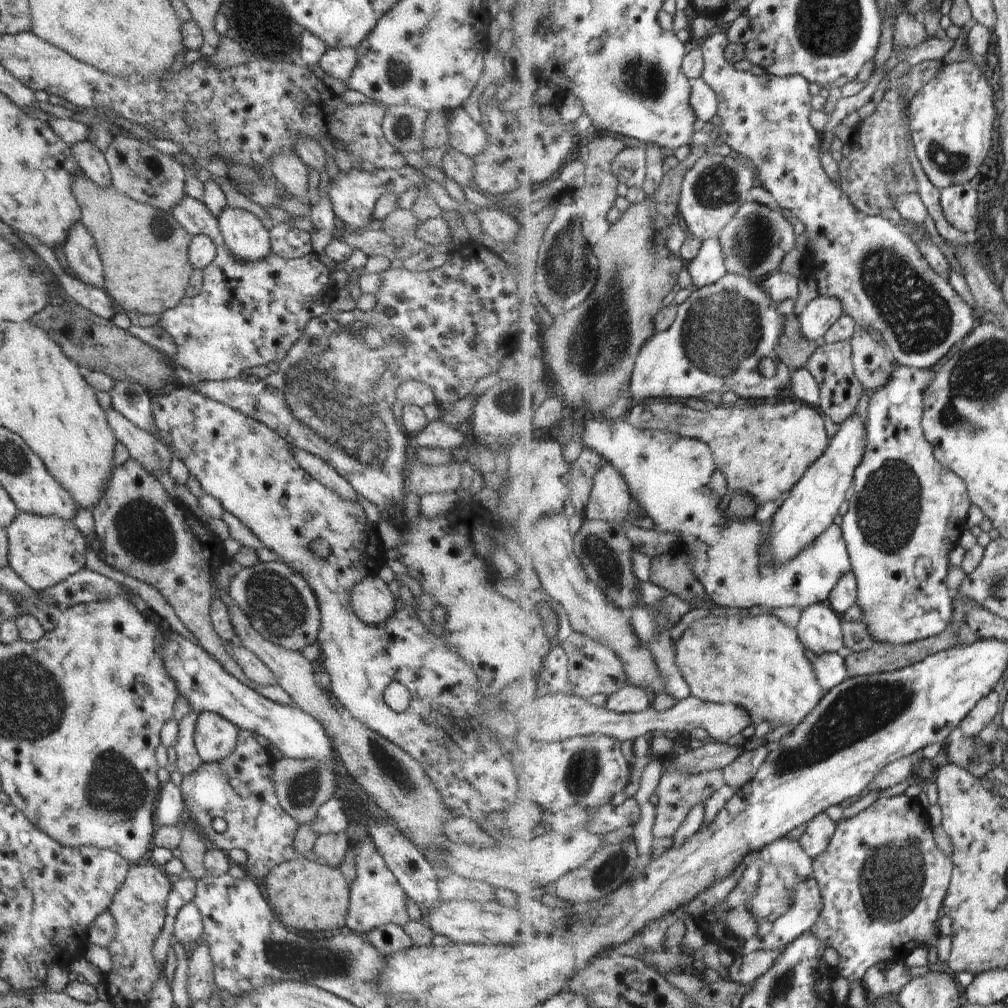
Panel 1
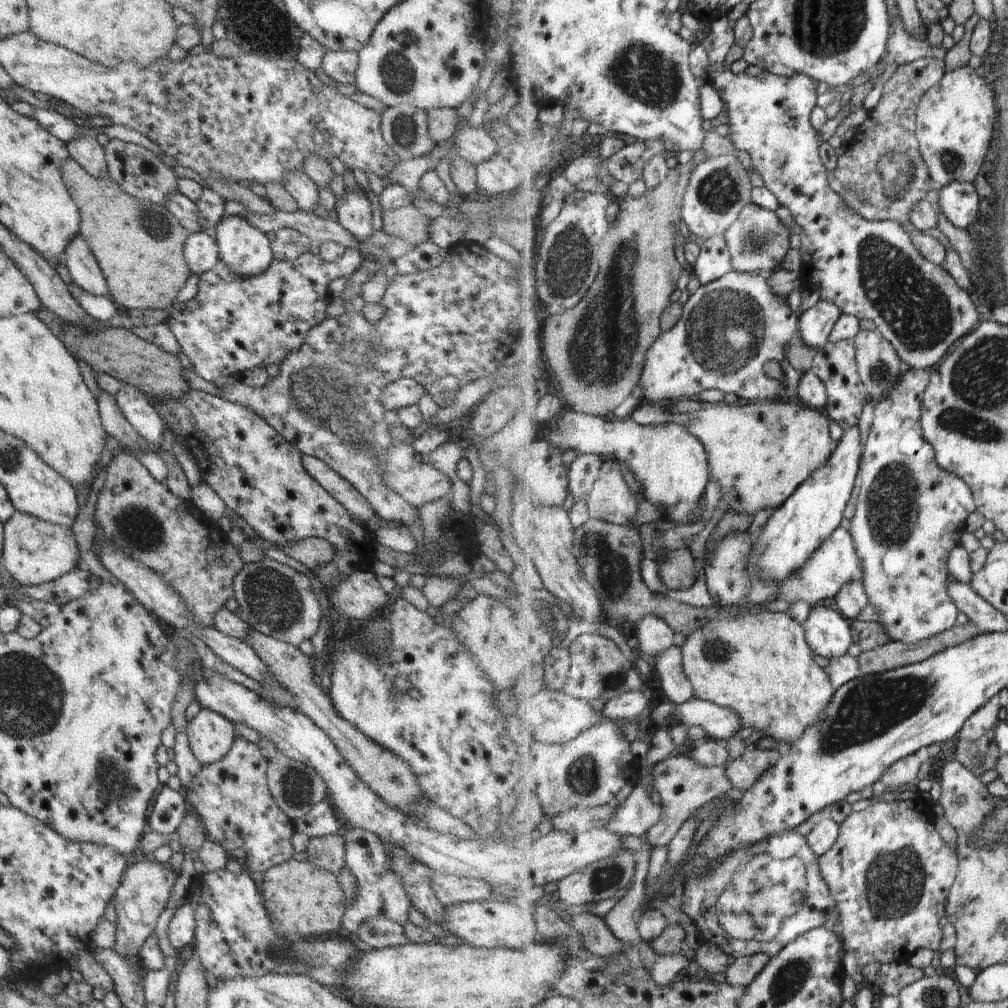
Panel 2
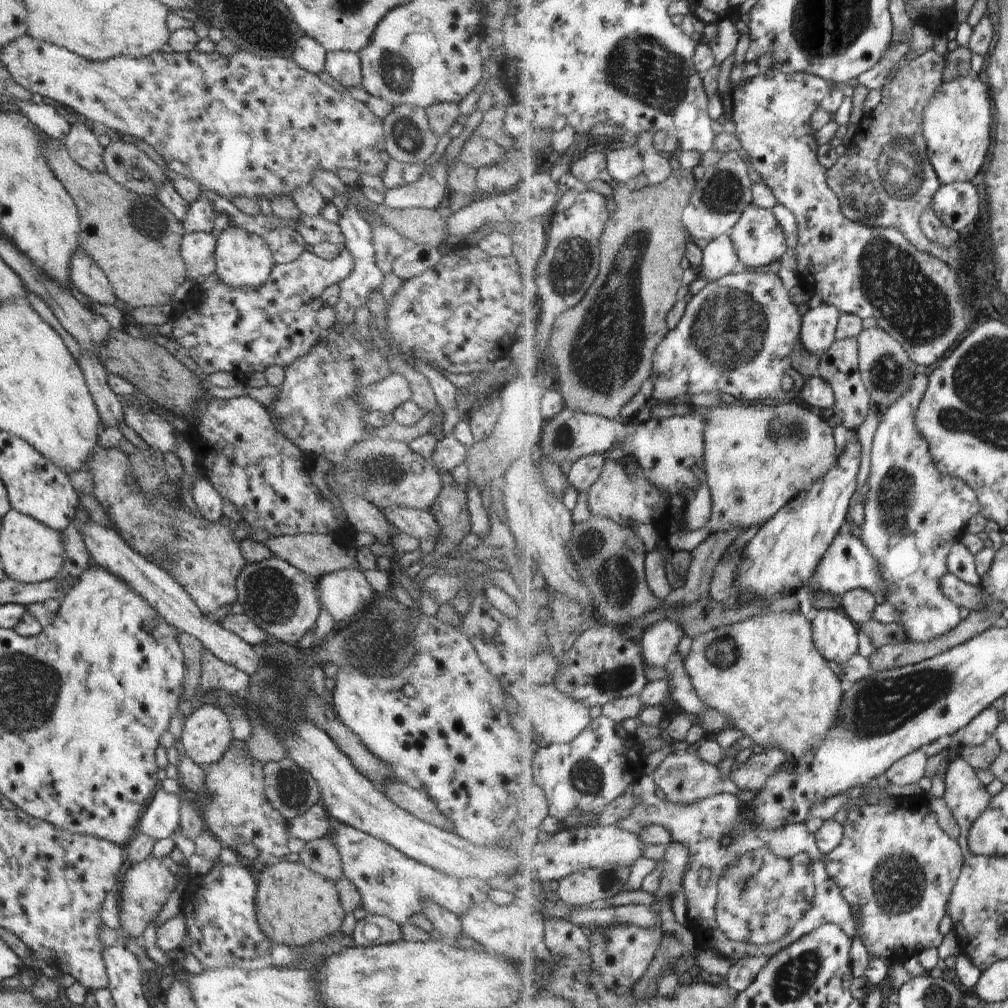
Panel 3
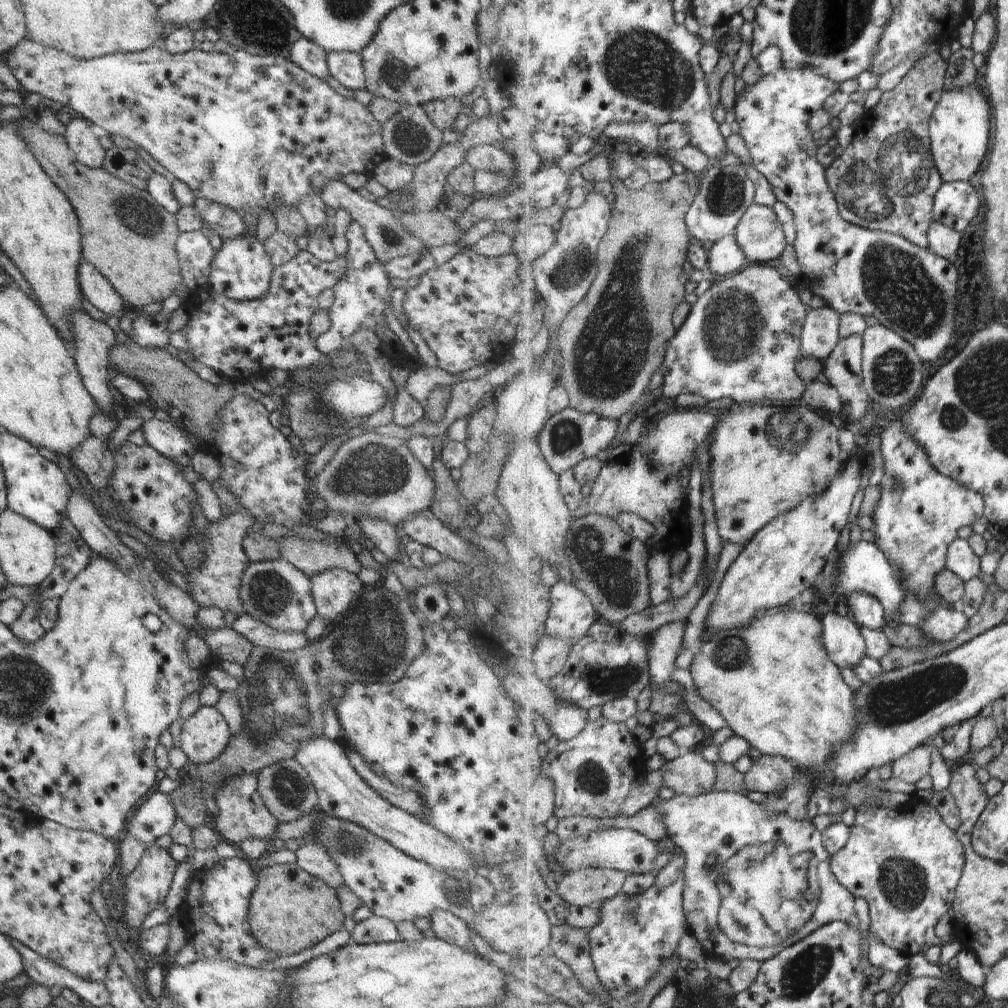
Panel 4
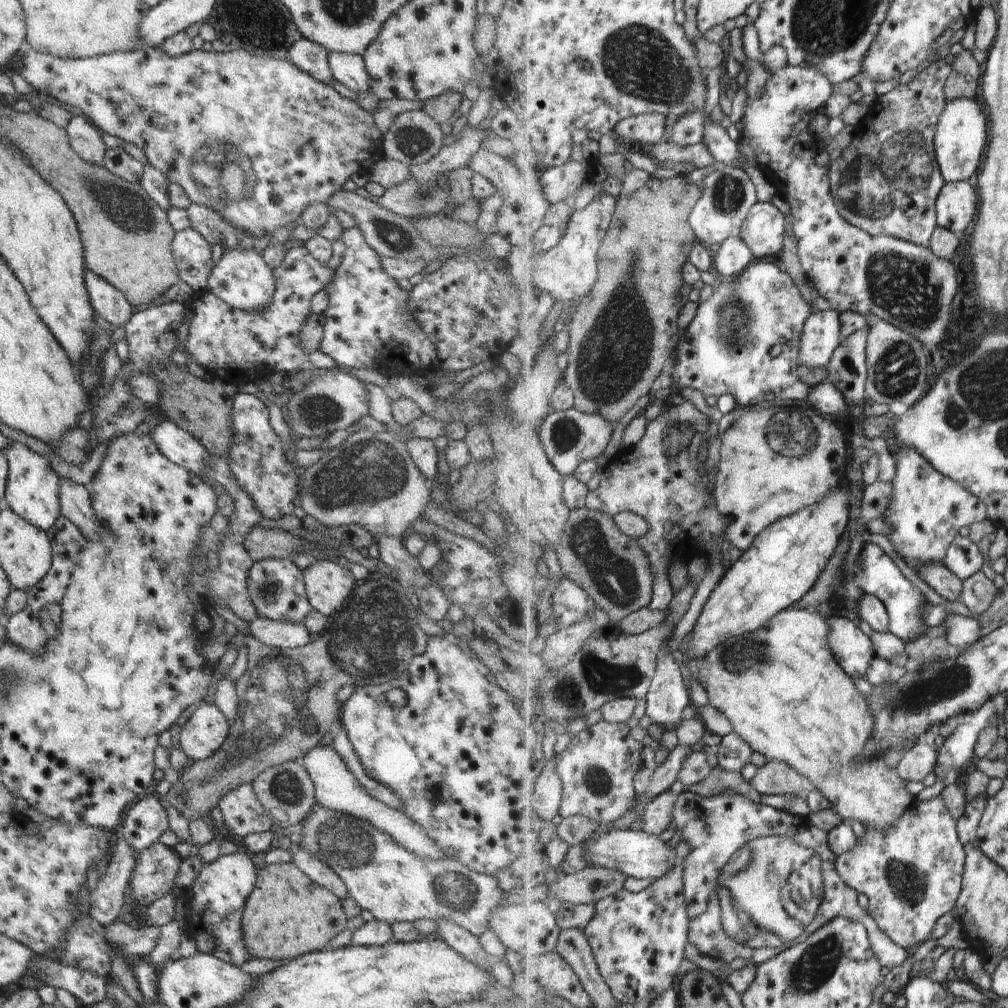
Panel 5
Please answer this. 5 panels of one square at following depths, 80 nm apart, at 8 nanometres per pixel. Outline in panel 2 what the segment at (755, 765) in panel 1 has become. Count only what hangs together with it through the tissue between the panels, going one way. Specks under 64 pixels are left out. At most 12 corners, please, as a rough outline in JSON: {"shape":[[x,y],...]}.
{"shape":[[746,750],[727,768],[733,786],[750,790],[782,750]]}

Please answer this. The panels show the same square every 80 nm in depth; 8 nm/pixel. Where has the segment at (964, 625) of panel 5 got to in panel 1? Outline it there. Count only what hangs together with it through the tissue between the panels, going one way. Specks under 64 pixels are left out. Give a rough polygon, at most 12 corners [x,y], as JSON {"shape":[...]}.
{"shape":[[937,372],[871,395],[843,533],[880,643],[943,634],[973,500],[923,427]]}

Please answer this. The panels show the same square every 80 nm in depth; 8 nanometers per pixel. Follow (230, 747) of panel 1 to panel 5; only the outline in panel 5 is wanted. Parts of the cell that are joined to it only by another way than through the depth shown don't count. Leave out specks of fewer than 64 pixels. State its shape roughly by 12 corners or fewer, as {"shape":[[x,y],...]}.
{"shape":[[200,702],[179,729],[190,762],[209,759],[230,724],[220,709]]}

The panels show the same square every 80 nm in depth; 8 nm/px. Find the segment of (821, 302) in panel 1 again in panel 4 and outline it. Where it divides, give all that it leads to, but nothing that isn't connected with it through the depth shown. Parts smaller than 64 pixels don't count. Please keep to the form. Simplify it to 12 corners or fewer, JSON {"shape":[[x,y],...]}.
{"shape":[[810,309],[802,354],[824,363],[839,346],[842,314]]}

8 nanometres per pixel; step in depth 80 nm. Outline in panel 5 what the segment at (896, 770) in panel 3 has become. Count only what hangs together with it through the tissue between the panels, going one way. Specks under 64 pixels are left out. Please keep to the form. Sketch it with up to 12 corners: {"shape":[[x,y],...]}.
{"shape":[[920,740],[898,771],[906,782],[924,782],[939,766],[937,747]]}

